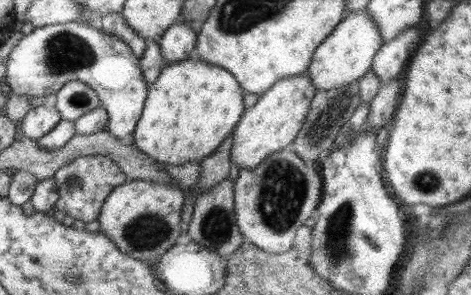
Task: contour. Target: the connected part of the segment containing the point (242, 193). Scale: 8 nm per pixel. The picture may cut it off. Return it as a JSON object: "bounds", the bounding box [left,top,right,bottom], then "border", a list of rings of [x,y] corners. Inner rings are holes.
{"bounds":[234,148,322,253],"border":[[[284,148],[258,164],[254,169],[240,169],[234,185],[234,214],[236,224],[244,241],[259,247],[266,253],[286,253],[295,242],[295,234],[305,225],[314,211],[317,211],[322,199],[322,178],[318,168],[313,163],[307,163],[294,151]]]}

